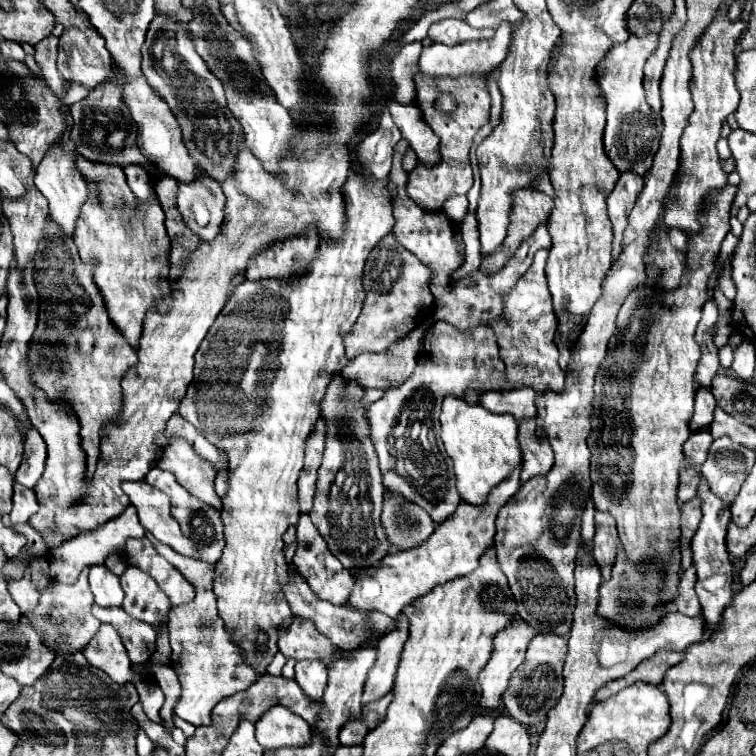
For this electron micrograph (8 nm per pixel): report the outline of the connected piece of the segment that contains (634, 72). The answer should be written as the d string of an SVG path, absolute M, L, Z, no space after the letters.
M648 34L644 38L630 36L624 44L614 46L596 68L596 84L602 90L606 102L604 152L620 172L636 170L640 176L644 176L652 166L652 158L658 150L662 122L660 116L650 110L642 90L642 68L646 58L656 50L656 44L656 34Z

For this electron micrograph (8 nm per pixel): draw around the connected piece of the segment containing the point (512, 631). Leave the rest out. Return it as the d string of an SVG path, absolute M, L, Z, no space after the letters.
M516 616L504 630L500 630L500 634L496 634L492 658L480 672L482 708L500 706L500 694L508 688L508 678L522 664L526 648L534 636L536 630L520 616Z

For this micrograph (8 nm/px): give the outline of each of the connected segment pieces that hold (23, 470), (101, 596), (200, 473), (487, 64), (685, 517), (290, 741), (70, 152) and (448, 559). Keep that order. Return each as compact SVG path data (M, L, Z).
M30 428L24 436L24 458L16 470L16 482L34 488L42 476L46 462L46 444L36 428Z
M104 564L90 566L88 584L98 606L122 606L124 592L120 588L120 580Z
M174 436L170 446L164 448L162 458L158 460L160 470L170 470L180 478L180 484L188 486L192 494L196 494L202 502L208 502L216 510L222 510L222 502L218 500L214 492L214 478L216 470L212 470L210 462L200 458L192 444L188 444L184 438Z
M502 22L496 30L496 36L489 40L467 41L462 44L454 44L454 46L430 44L430 46L422 48L422 54L418 58L418 70L422 74L446 74L446 76L464 76L470 72L488 74L506 58L508 46L512 40L512 32L514 32L512 22Z
M692 498L688 500L686 504L682 504L682 536L680 536L680 544L686 546L690 542L690 538L694 536L698 524L700 524L700 518L702 518L702 500L700 498Z
M272 706L256 722L256 740L264 750L304 746L310 736L312 730L308 722L304 722L298 714L292 714L286 706Z
M66 130L64 132L64 146L56 146L56 150L48 150L48 154L42 160L42 164L36 168L36 176L34 176L36 188L50 202L52 220L70 238L74 238L74 234L76 234L76 220L80 216L80 208L88 200L88 186L86 186L84 178L76 172L74 156L76 156L76 150L74 150L72 142L68 142L68 130Z
M520 470L512 474L508 482L502 482L500 486L496 486L496 490L492 490L488 502L484 504L484 510L472 510L472 506L464 506L464 502L460 502L458 510L452 516L448 516L442 524L438 524L432 536L424 540L420 546L388 554L376 566L368 568L368 574L364 574L364 578L358 578L354 582L354 590L350 594L348 604L358 610L380 610L390 618L396 618L404 606L428 594L432 586L438 586L442 582L448 582L452 578L476 570L480 556L494 546L496 534L494 522L498 510L516 494L518 488L520 488Z

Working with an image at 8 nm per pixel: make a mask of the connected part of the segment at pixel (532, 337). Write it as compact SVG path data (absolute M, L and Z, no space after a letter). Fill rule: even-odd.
M548 250L536 252L536 258L524 278L512 288L508 298L504 298L504 314L498 322L506 322L506 330L498 334L500 358L506 366L508 378L516 382L516 388L530 386L538 392L554 390L560 392L565 386L566 373L558 366L558 348L556 348L556 314L552 308L552 298L548 294L548 284L544 276Z

